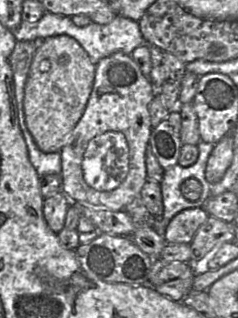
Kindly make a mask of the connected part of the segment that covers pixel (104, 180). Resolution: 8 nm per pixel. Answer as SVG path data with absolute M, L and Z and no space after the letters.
M117 52L96 64L94 83L84 113L60 150L61 191L70 201L120 211L140 196L147 181L145 154L152 130L149 105L157 92L130 55Z

